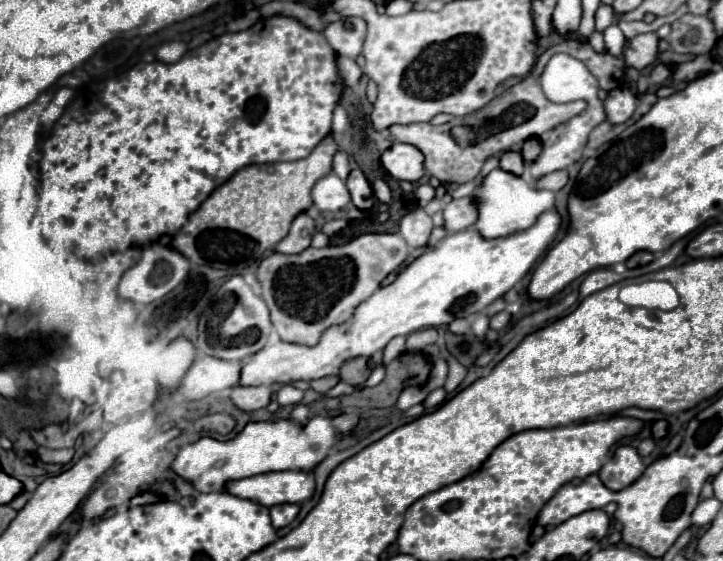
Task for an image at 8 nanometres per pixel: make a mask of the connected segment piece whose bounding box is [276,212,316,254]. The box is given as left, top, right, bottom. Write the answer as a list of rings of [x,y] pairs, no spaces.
[[[302,212],[302,214],[292,222],[290,234],[276,246],[276,250],[282,252],[282,254],[298,254],[298,252],[302,252],[304,248],[310,246],[310,240],[312,240],[314,230],[316,230],[314,220],[312,220],[306,212]]]

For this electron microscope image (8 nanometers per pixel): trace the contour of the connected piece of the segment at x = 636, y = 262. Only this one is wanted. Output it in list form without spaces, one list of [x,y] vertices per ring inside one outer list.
[[[636,252],[634,256],[630,256],[628,260],[626,260],[626,266],[628,268],[633,269],[636,266],[642,266],[642,264],[648,264],[648,262],[652,262],[654,260],[654,254],[652,252]]]

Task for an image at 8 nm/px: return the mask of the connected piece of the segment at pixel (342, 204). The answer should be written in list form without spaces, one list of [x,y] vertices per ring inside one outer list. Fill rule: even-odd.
[[[328,174],[316,182],[312,188],[312,200],[320,212],[340,212],[348,210],[352,204],[346,184],[336,174]]]

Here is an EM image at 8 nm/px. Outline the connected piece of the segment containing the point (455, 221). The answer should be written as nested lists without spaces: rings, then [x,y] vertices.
[[[472,196],[460,198],[460,200],[450,200],[444,208],[444,228],[448,232],[460,232],[464,228],[470,228],[476,224],[476,202]]]

